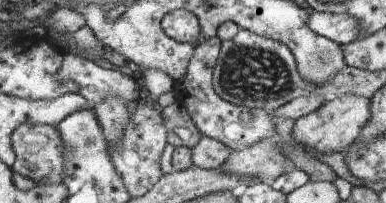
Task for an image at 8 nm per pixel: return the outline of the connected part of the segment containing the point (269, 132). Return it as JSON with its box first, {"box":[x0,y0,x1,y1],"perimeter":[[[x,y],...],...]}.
{"box":[172,36,275,151],"perimeter":[[[215,36],[205,38],[205,40],[195,44],[185,76],[180,81],[174,81],[172,90],[178,102],[187,109],[201,134],[222,142],[233,151],[238,151],[255,143],[260,143],[263,139],[275,137],[275,120],[268,110],[234,105],[223,100],[216,93],[212,85],[212,74],[220,53],[221,43],[222,40]]]}

